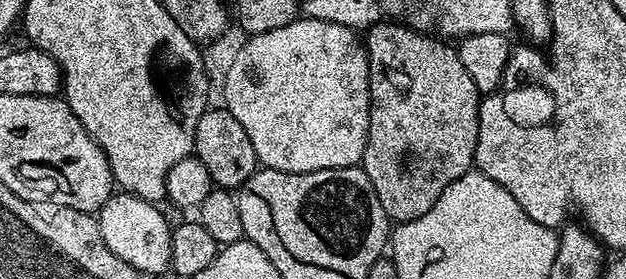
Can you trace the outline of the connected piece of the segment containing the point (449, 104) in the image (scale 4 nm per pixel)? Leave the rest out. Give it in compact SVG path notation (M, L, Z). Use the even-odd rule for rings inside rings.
M402 23L390 24L394 25L378 25L374 29L375 47L386 49L382 53L382 77L386 82L379 89L377 86L376 92L372 97L370 140L367 142L364 168L368 177L372 179L372 185L380 199L380 203L386 209L387 218L393 219L398 223L405 223L407 221L414 221L417 217L423 217L434 206L436 199L440 199L440 195L450 184L456 179L460 179L465 173L471 172L478 151L478 106L480 104L480 90L453 44L447 43L437 36L420 33L418 30L409 28Z

